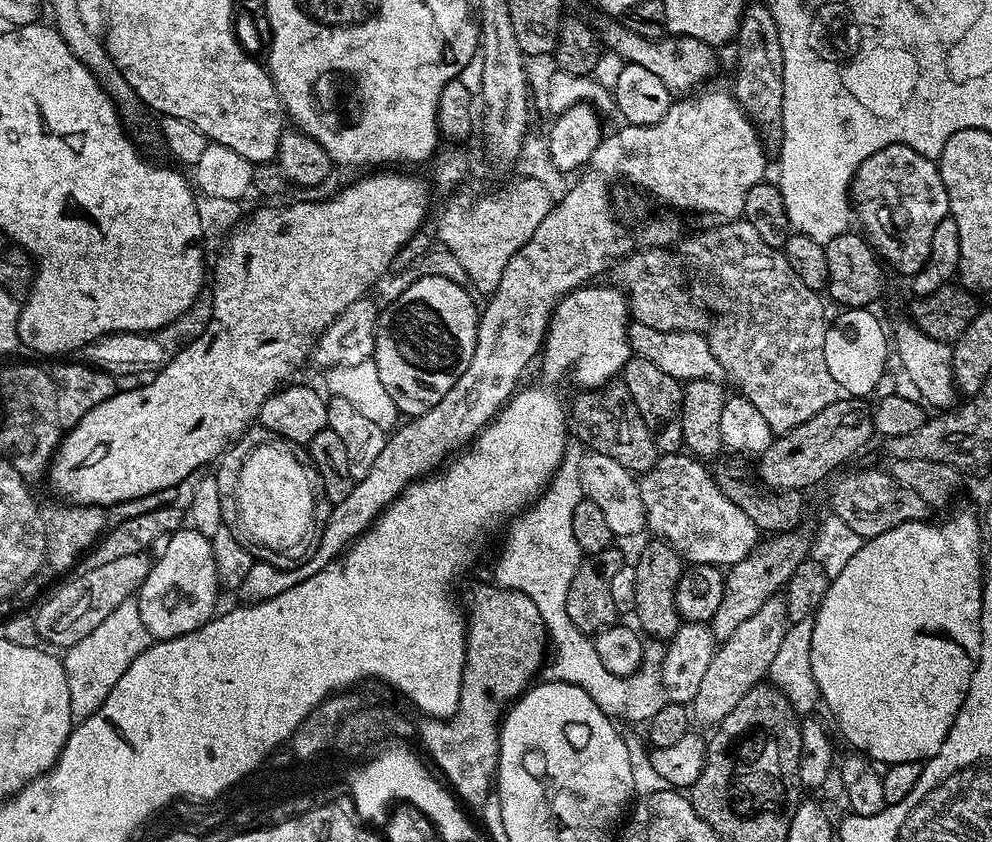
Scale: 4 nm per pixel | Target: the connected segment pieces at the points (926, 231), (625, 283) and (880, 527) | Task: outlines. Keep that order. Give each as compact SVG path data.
M905 144L886 146L878 150L878 154L870 154L870 158L866 158L862 166L858 166L852 178L850 200L854 205L855 215L864 223L863 231L870 237L876 252L889 265L892 263L905 278L918 275L930 258L930 238L934 238L934 229L944 216L949 215L948 191L946 186L942 186L937 161L918 154L918 150Z
M644 246L641 252L629 251L628 255L615 265L615 283L624 293L631 315L639 323L654 326L656 330L663 332L703 333L709 327L709 317L694 296L692 301L691 294L684 289L685 269L681 261L668 252L671 251L664 246Z
M864 468L861 472L847 472L843 473L845 476L837 482L836 489L832 492L831 511L863 538L886 534L886 530L902 526L902 522L929 519L928 501L914 494L914 490L902 486L887 471Z

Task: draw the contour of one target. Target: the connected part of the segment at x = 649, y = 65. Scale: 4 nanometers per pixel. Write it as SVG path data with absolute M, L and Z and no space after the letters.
M621 23L610 25L605 30L604 36L602 32L602 40L625 62L642 66L646 70L652 71L657 78L662 78L662 82L666 82L666 86L674 94L688 94L699 89L703 85L700 83L710 79L712 71L716 68L716 56L712 53L715 52L713 45L698 38L668 34L663 40L647 40L634 34Z

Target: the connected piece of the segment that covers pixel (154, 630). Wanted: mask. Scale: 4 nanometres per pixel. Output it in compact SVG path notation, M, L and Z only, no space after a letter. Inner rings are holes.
M184 526L180 531L171 533L160 550L160 557L157 555L153 559L150 574L144 579L144 585L140 587L138 599L142 622L147 626L148 631L156 640L169 640L170 638L178 638L182 634L200 631L203 624L208 623L213 616L217 615L216 603L220 600L222 585L218 566L214 566L214 550L211 539L198 534L196 528Z

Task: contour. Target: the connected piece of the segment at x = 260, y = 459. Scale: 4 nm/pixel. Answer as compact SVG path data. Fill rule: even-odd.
M276 442L259 444L244 459L236 491L238 528L257 549L265 548L280 556L303 557L317 543L328 520L330 505L315 468L303 459L300 461L291 447L272 443Z

